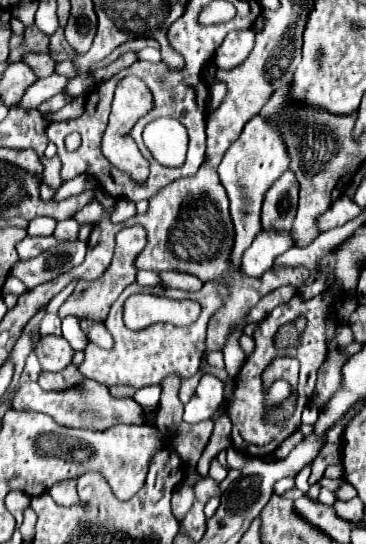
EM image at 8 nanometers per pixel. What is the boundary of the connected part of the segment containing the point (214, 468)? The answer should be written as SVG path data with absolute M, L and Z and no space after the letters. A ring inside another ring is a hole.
M213 459L210 464L209 476L215 478L215 480L220 483L223 481L228 475L229 469L227 467L223 467L217 459Z

